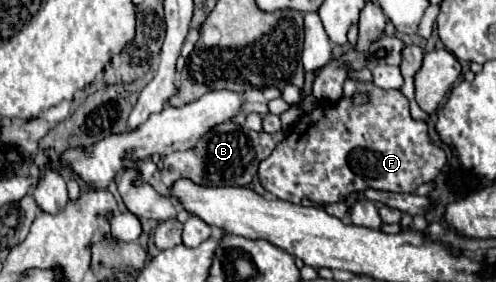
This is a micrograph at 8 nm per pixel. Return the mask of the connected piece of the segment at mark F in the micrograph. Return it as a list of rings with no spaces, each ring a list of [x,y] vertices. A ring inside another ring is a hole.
[[[348,81],[344,83],[344,99],[340,99],[338,103],[316,105],[316,109],[312,111],[312,123],[310,113],[302,115],[302,119],[288,133],[288,137],[282,143],[278,143],[278,147],[268,159],[260,163],[258,177],[266,191],[288,203],[300,203],[302,199],[310,199],[314,203],[336,203],[344,201],[350,193],[364,191],[368,187],[396,193],[412,193],[422,183],[438,177],[444,165],[446,151],[432,143],[426,121],[412,119],[408,99],[400,91],[384,91],[374,83]],[[356,91],[368,91],[370,101],[356,107],[350,101],[352,93]]]

